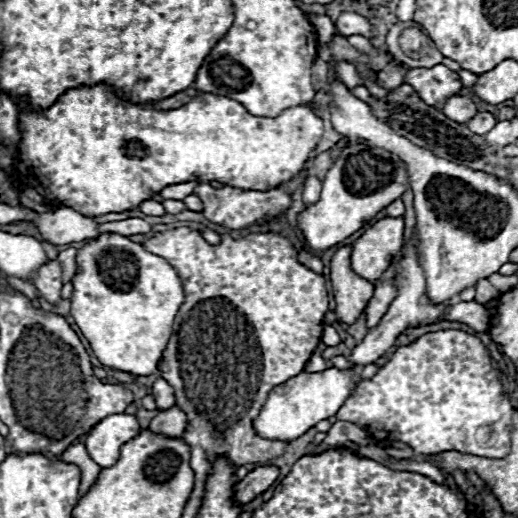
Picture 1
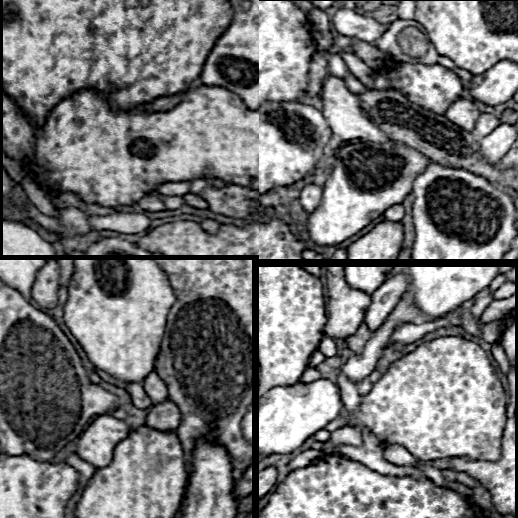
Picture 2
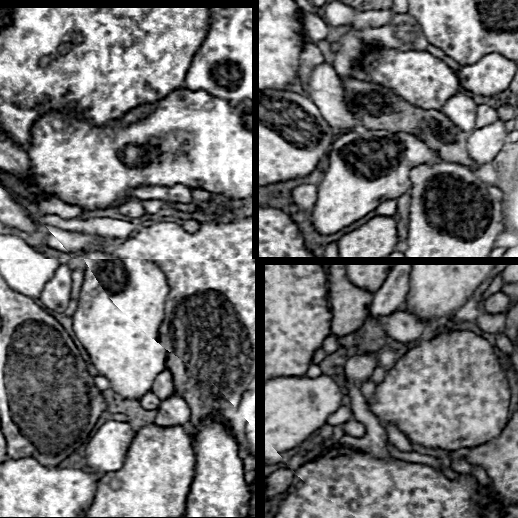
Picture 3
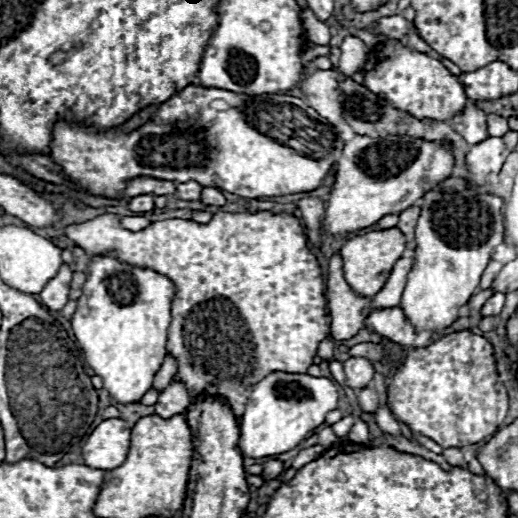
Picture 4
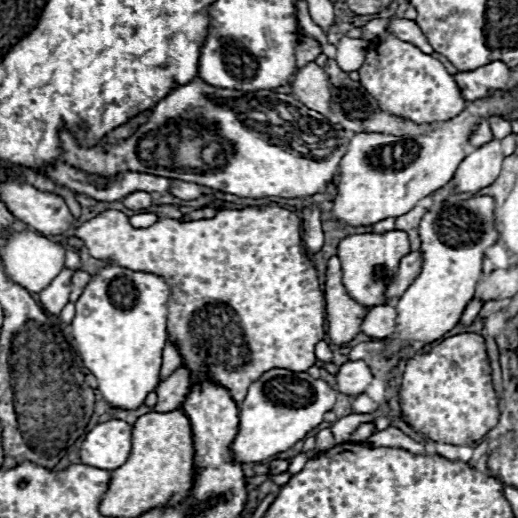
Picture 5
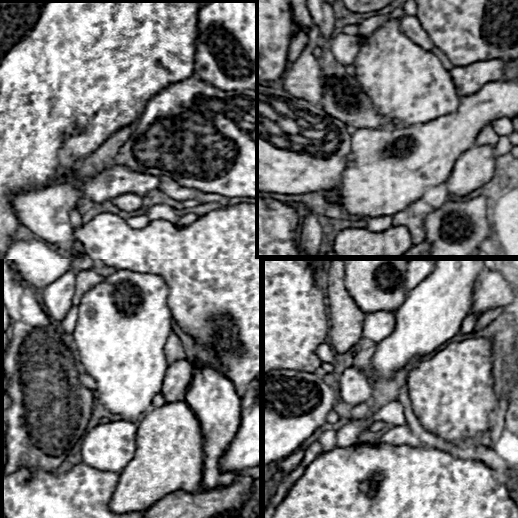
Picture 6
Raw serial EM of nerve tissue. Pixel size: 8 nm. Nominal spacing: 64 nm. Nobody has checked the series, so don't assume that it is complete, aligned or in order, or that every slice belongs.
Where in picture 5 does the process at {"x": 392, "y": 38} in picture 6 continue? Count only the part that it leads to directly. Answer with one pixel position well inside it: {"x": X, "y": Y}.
{"x": 407, "y": 84}

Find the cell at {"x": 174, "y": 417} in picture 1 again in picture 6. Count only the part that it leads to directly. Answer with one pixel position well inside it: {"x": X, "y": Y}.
{"x": 178, "y": 380}

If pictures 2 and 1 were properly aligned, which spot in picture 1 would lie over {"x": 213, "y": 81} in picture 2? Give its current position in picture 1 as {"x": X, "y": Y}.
{"x": 210, "y": 85}

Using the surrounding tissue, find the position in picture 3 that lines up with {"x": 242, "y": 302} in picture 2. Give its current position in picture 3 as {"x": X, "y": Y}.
{"x": 241, "y": 295}

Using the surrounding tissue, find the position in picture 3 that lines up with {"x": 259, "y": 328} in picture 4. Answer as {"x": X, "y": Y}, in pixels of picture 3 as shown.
{"x": 250, "y": 321}

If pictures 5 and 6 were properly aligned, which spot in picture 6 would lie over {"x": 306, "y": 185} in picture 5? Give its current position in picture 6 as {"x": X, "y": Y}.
{"x": 305, "y": 181}

